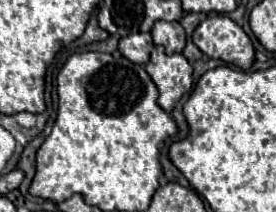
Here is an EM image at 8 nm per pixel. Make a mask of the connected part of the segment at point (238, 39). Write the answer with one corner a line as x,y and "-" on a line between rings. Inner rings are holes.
207,17
193,33
193,43
211,59
249,69
255,51
247,33
229,17

